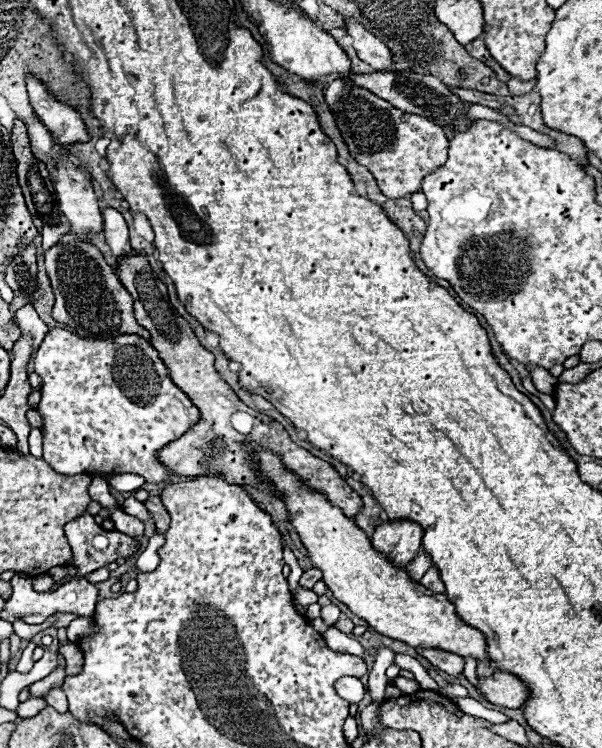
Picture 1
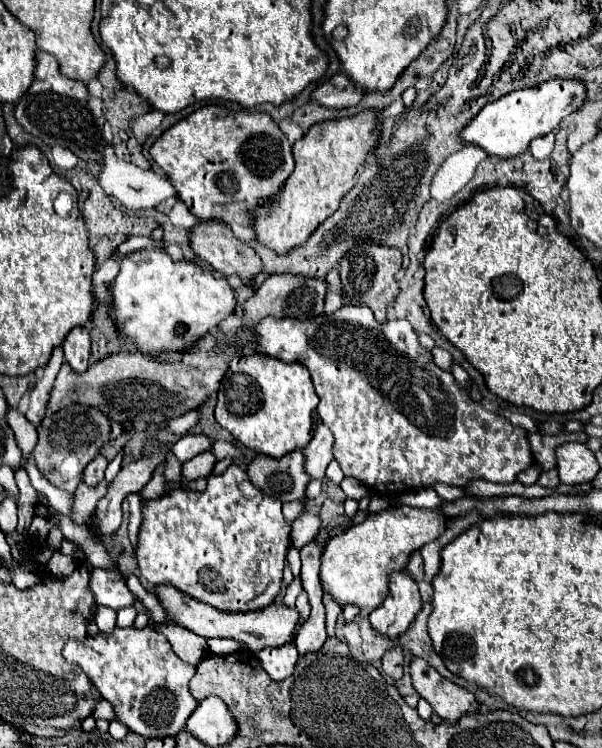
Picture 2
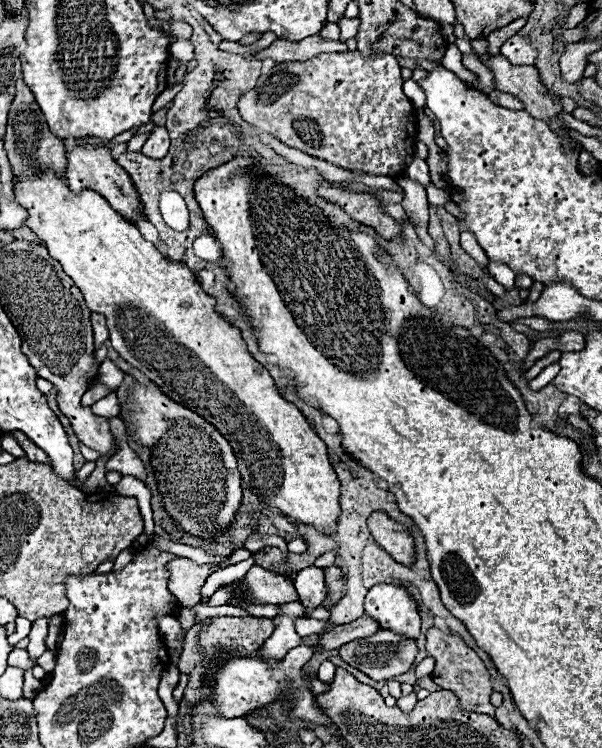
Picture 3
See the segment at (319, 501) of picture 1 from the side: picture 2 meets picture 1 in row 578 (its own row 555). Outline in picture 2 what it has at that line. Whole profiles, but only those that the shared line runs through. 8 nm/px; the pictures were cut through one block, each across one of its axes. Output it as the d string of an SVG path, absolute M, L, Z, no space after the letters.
M392 506L378 514L368 514L364 522L350 526L326 544L320 570L322 588L332 594L338 604L358 604L362 614L368 616L388 596L390 574L406 570L410 554L438 538L446 530L448 520L450 518L440 510L410 506Z

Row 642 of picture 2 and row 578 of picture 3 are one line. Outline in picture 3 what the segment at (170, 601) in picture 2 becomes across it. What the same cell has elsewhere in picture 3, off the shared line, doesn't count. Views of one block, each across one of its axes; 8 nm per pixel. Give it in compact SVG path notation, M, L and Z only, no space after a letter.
M252 566L244 576L246 592L250 594L252 602L260 604L284 604L298 600L298 594L294 590L292 580L272 574L260 566Z

